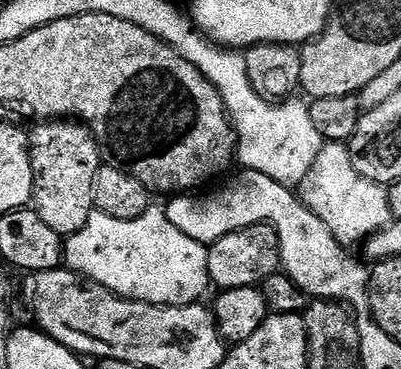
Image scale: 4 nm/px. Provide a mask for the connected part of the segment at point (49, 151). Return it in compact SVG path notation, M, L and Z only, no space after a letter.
M56 118L39 122L30 129L33 162L33 210L45 226L64 238L77 234L96 211L93 178L101 167L99 144L91 129L82 122L64 122Z

